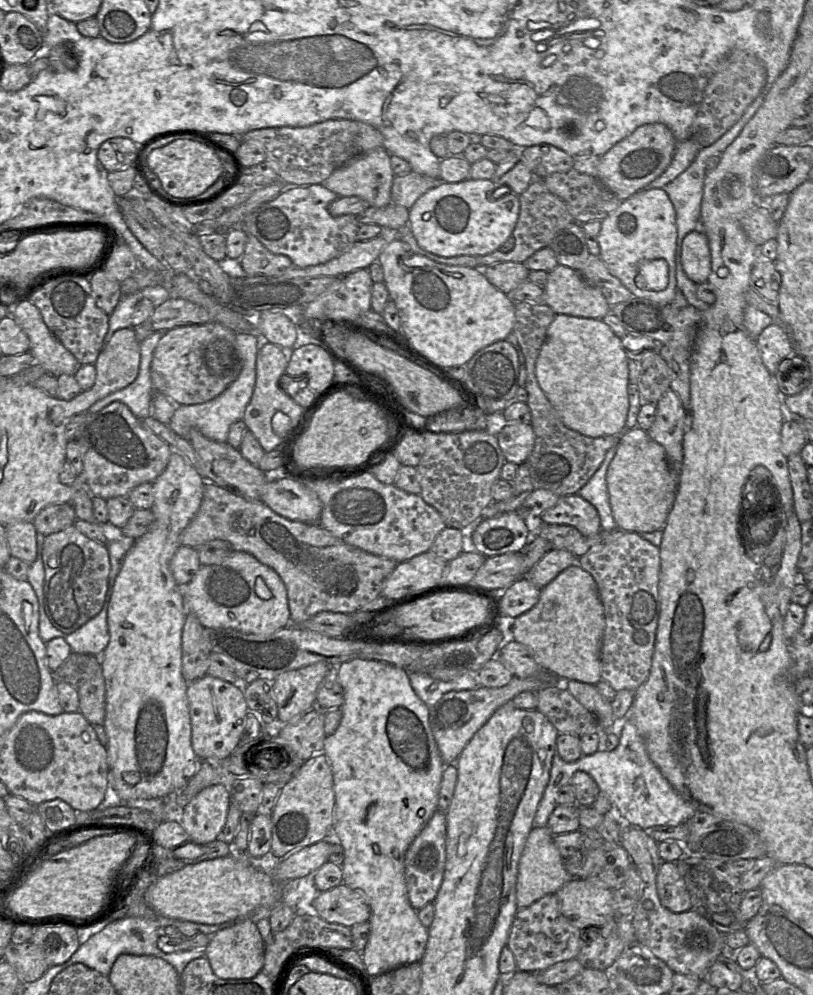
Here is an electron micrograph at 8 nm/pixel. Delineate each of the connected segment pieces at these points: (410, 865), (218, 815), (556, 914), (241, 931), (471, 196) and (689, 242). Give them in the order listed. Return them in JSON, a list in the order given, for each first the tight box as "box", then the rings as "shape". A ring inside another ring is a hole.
[{"box":[404,810,446,910],"shape":[[[436,810],[421,832],[409,845],[404,858],[408,899],[415,910],[433,902],[441,885],[445,868],[446,815]]]},{"box":[178,784,230,845],"shape":[[[228,784],[211,785],[196,794],[178,817],[189,841],[202,845],[220,838],[230,803]]]},{"box":[507,894,580,972],"shape":[[[547,894],[529,906],[518,909],[507,946],[515,957],[517,970],[536,972],[558,962],[576,958],[580,951],[580,929],[563,916],[557,895]]]},{"box":[205,920,264,979],"shape":[[[245,920],[210,936],[205,957],[216,976],[222,979],[248,979],[262,971],[264,965],[264,940],[256,923]]]},{"box":[409,179,520,258],"shape":[[[466,179],[459,183],[440,181],[438,186],[423,194],[409,209],[409,227],[419,247],[434,255],[451,258],[455,256],[489,255],[504,244],[513,234],[520,213],[519,196],[514,193],[498,196],[497,186],[490,180]]]},{"box":[681,229,711,285],"shape":[[[701,229],[684,238],[681,263],[691,281],[697,285],[708,282],[711,273],[711,251],[707,236]]]}]

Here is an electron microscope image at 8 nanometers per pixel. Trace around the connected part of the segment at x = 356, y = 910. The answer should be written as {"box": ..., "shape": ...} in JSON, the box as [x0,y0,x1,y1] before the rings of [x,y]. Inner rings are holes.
{"box":[310,882,370,928],"shape":[[[343,882],[318,893],[310,904],[310,910],[327,922],[349,928],[370,918],[370,907],[366,898]]]}

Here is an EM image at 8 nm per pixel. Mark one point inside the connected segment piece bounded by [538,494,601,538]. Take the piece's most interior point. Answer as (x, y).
(573, 510)

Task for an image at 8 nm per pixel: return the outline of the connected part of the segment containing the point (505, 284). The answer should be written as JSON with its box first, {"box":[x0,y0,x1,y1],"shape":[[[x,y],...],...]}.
{"box":[482,263,529,294],"shape":[[[495,263],[482,269],[487,280],[504,294],[528,280],[529,270],[524,263]]]}

